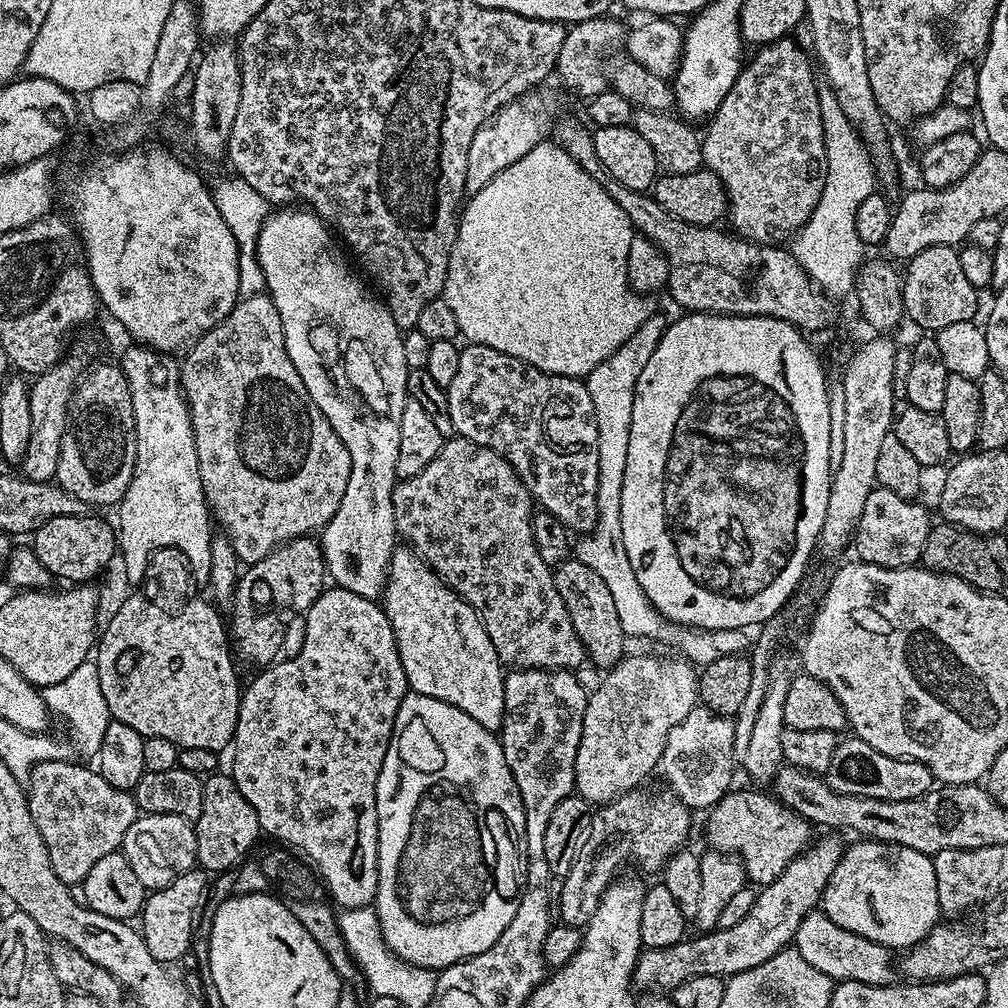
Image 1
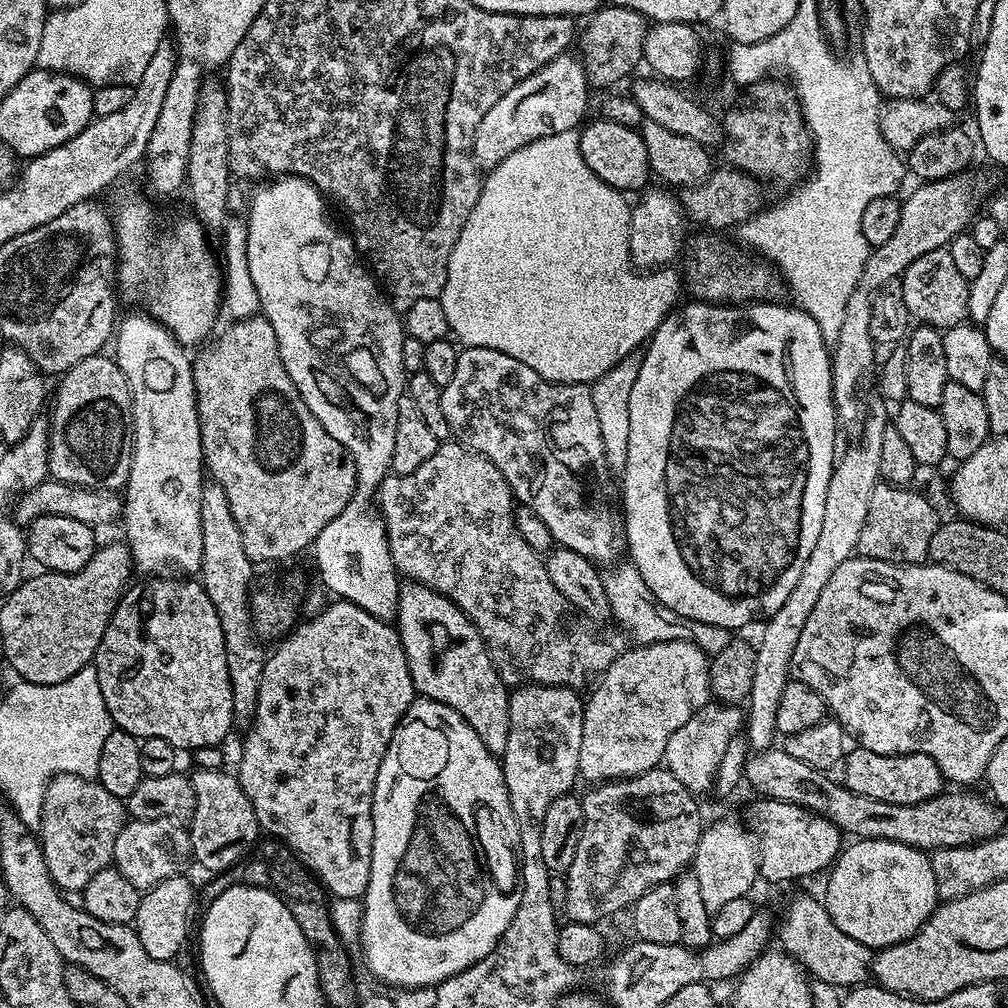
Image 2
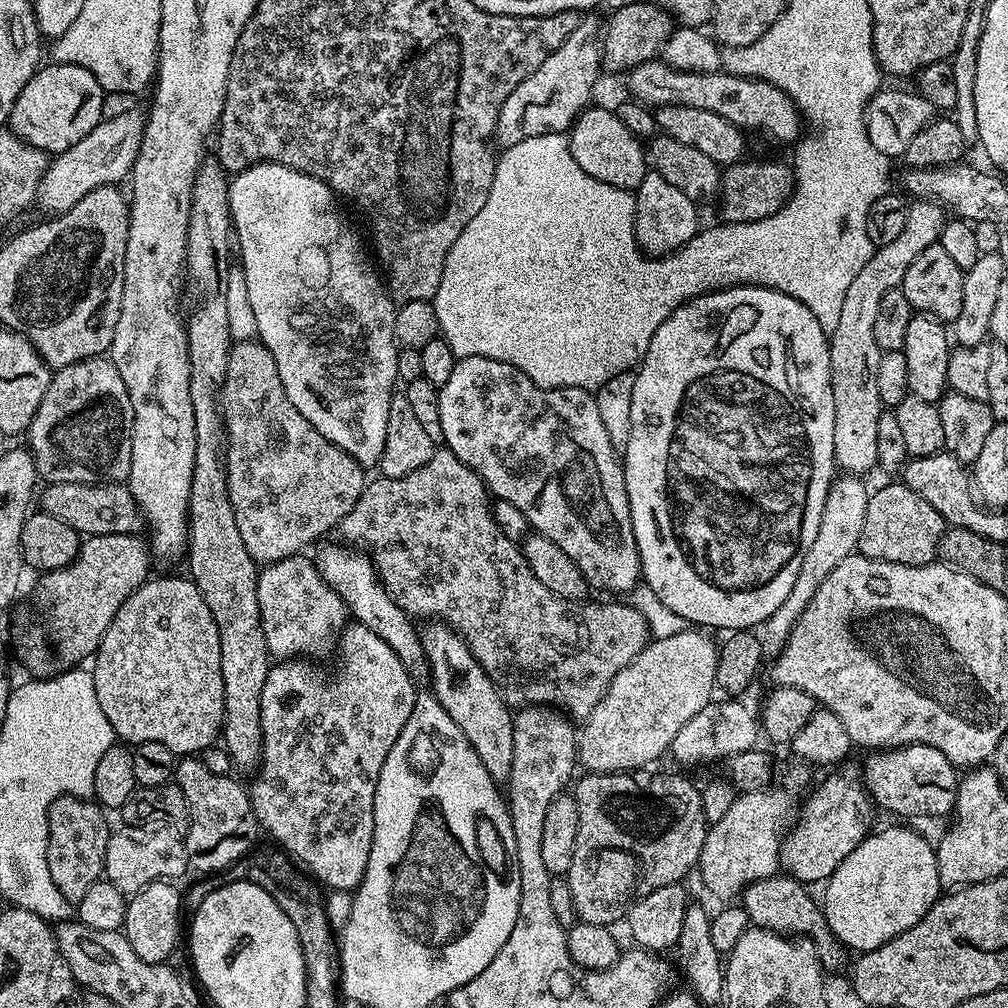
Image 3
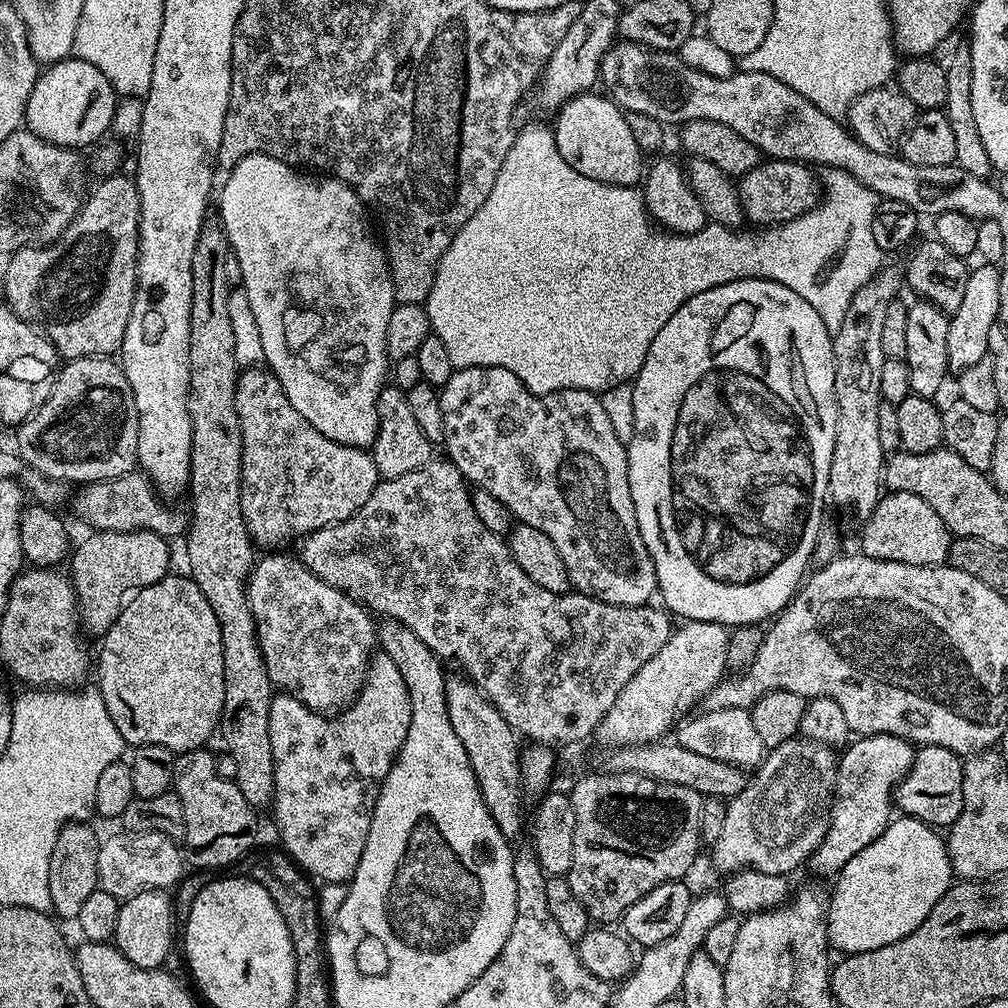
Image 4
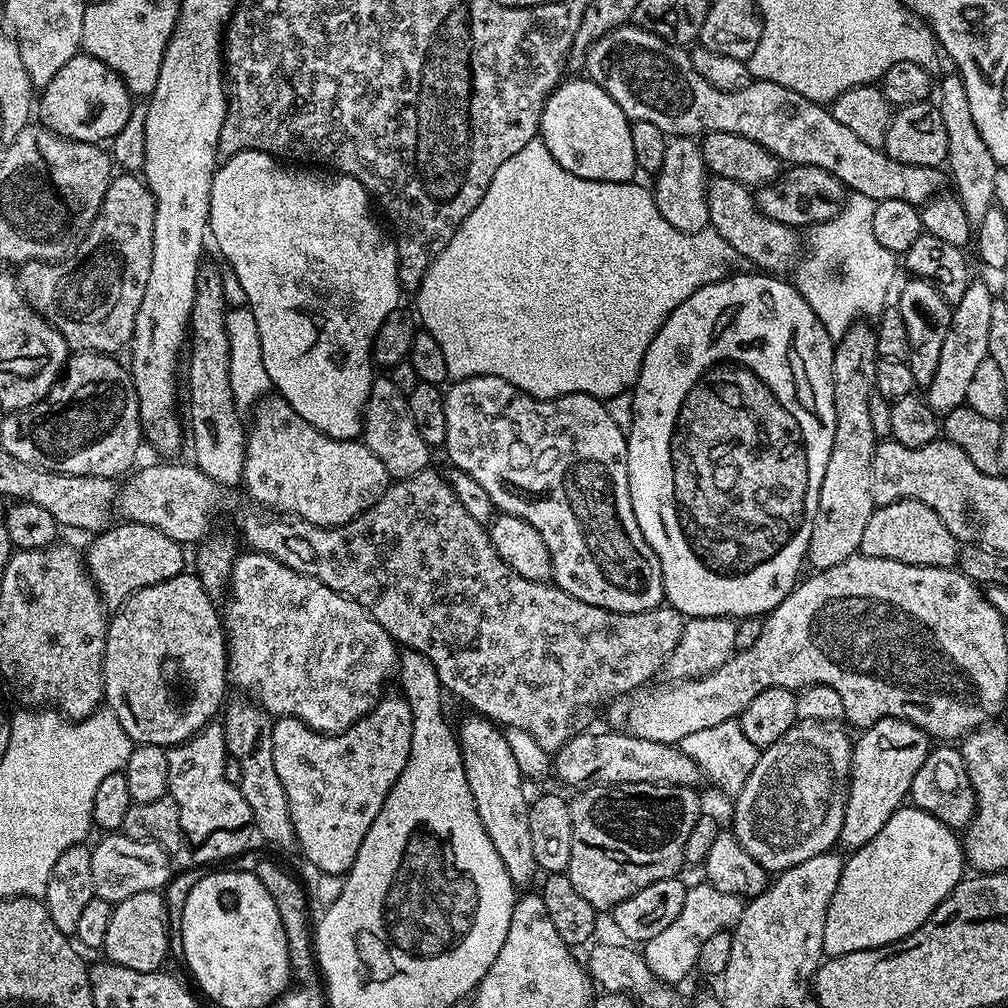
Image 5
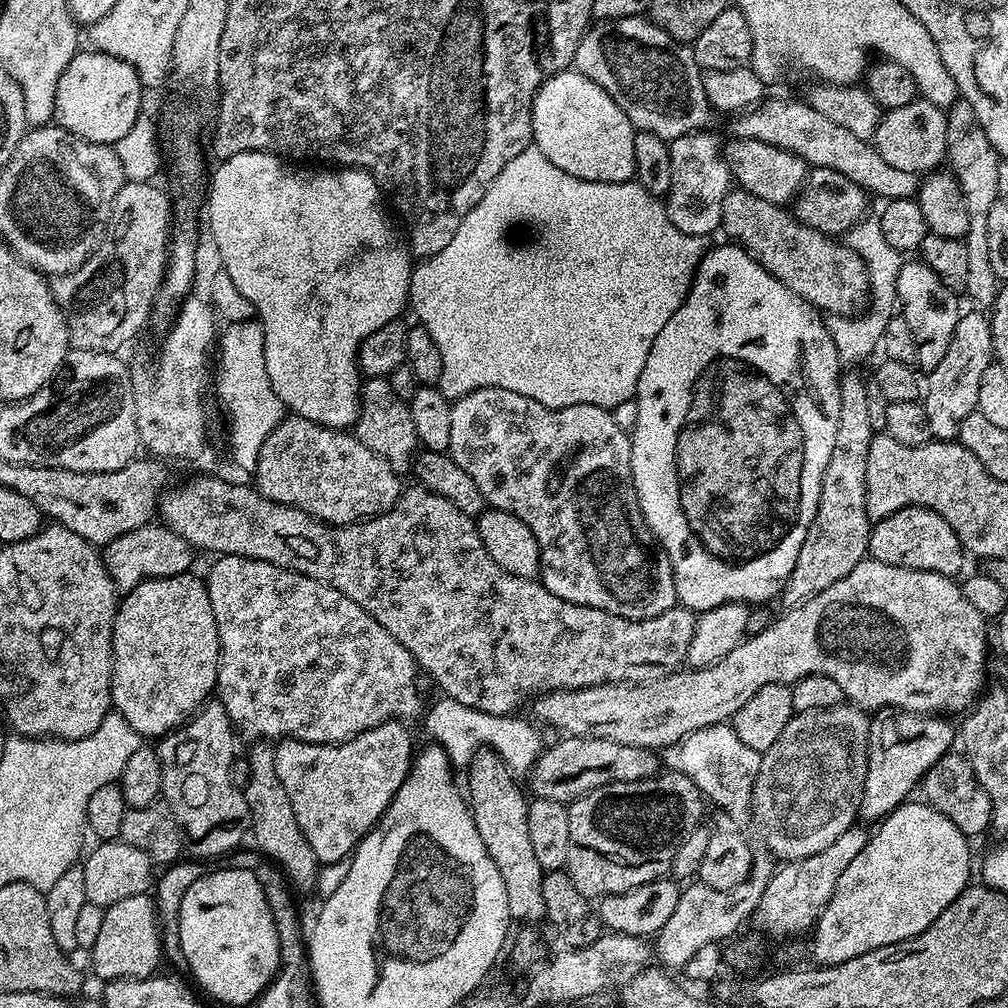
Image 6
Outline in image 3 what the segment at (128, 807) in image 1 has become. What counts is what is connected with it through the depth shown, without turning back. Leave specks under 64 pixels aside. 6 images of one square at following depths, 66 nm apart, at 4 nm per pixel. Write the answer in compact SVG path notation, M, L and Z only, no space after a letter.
M60 796L52 803L48 811L48 849L46 850L46 862L50 866L50 878L54 878L54 886L58 888L73 906L79 905L80 900L86 898L86 890L90 890L90 886L94 886L96 881L104 876L104 859L106 858L106 846L108 845L110 828L104 825L103 815L105 816L105 813L99 804L93 802L91 799L78 796Z

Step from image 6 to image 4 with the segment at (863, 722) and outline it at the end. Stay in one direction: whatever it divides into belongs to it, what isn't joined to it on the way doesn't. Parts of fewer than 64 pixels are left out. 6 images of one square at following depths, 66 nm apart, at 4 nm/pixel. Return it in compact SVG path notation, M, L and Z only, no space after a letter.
M793 738L771 749L751 773L748 785L727 801L722 834L718 834L710 846L713 866L723 874L739 872L741 868L753 868L762 874L792 874L803 860L805 863L811 857L826 834L836 786L837 763L838 756L833 749L813 740Z

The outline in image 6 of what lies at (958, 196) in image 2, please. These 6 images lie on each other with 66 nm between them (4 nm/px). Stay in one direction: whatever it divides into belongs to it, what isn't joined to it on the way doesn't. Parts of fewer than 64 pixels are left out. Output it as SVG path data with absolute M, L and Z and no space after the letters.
M858 373L840 377L840 405L838 406L838 434L834 438L834 450L830 450L830 462L822 474L822 490L818 498L818 510L808 527L806 542L798 550L798 562L784 586L782 600L795 606L832 586L838 578L844 578L868 556L868 539L872 524L866 514L866 454L870 454L873 438L870 413L866 410L868 384Z

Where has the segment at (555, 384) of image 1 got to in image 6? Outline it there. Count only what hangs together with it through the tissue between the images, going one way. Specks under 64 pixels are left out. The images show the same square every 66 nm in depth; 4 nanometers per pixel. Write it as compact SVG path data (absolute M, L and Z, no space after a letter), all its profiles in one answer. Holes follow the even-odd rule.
M479 388L463 396L461 400L452 401L452 409L450 410L450 446L447 453L454 462L458 462L458 466L462 466L462 470L466 470L466 474L470 474L470 478L474 478L474 483L478 486L478 490L484 495L485 501L491 507L501 508L503 512L509 512L518 518L522 518L522 522L526 522L526 526L530 526L530 530L534 530L534 538L540 547L538 579L540 583L546 586L546 590L550 590L550 594L558 594L558 598L562 598L566 602L574 602L582 606L606 610L610 614L618 614L622 618L630 618L631 620L654 618L666 610L677 607L678 601L676 599L676 587L674 586L674 574L670 566L670 558L663 550L658 550L652 531L648 529L648 523L644 521L642 510L638 506L638 498L634 490L634 482L632 481L632 441L629 433L618 430L618 422L614 422L609 409L590 406L589 404L578 404L566 406L565 408L547 408L542 406L542 402L534 402L534 398L526 398L522 394L514 394L514 390ZM578 442L584 448L590 446L592 454L584 454L584 450L582 450L582 458L580 458L576 470L572 470L570 476L564 478L564 486L560 488L558 494L554 494L554 496L552 494L550 496L538 496L540 490L548 488L546 486L546 476L550 472L548 470L550 464L556 458L560 458L560 454L570 450L572 446L578 446Z

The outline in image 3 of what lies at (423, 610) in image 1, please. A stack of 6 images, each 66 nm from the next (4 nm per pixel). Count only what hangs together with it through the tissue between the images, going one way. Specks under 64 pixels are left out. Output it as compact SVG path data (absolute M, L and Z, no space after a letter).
M428 622L424 630L419 633L423 659L428 659L428 676L432 679L430 691L436 700L458 722L458 730L466 734L470 746L474 746L474 754L482 760L482 766L490 772L493 780L497 782L507 781L510 774L510 762L514 760L514 726L512 718L513 709L502 698L502 694L494 686L494 682L484 672L484 667L474 658L468 644L456 632L452 631L443 622Z

